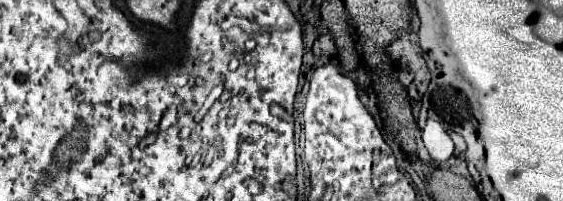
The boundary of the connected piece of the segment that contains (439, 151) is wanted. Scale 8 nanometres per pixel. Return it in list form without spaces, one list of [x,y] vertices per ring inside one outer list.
[[[427,119],[427,125],[421,129],[421,139],[423,139],[431,159],[435,159],[435,161],[447,161],[455,151],[451,137],[443,129],[443,125],[435,119]]]

